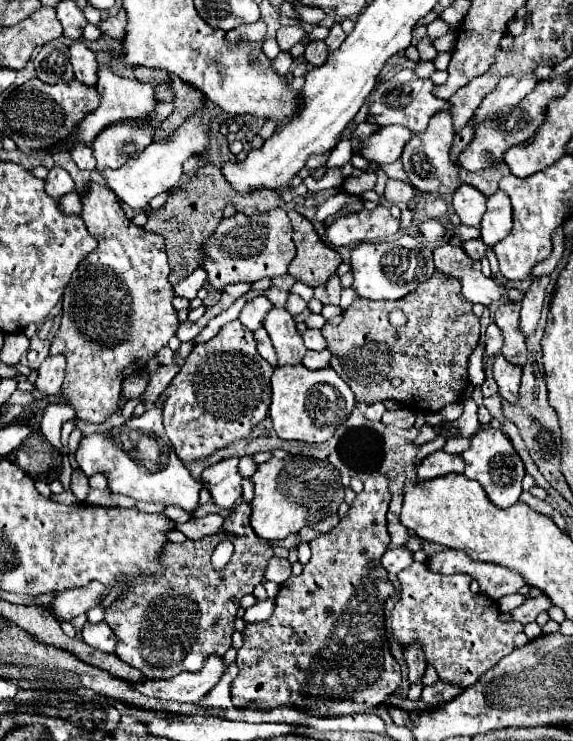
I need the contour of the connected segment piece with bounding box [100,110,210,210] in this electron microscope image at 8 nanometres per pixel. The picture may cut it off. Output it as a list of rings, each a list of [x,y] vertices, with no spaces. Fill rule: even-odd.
[[[202,110],[200,116],[192,116],[192,120],[184,122],[172,136],[168,136],[162,142],[152,142],[138,158],[128,160],[124,166],[116,170],[104,170],[100,172],[106,184],[112,188],[112,192],[120,198],[120,202],[128,204],[134,210],[148,208],[150,200],[162,192],[170,192],[178,186],[182,178],[182,164],[192,154],[202,154],[208,150],[208,130],[210,130],[210,114],[208,110]]]

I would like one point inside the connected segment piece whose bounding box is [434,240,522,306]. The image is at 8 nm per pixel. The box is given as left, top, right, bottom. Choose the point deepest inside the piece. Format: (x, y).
(452, 261)

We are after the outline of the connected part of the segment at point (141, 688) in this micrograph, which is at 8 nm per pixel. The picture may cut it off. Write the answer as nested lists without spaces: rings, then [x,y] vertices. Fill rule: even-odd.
[[[210,656],[200,672],[180,672],[178,676],[166,680],[144,680],[132,684],[144,696],[152,696],[158,700],[174,700],[194,704],[206,696],[206,692],[216,686],[220,676],[226,672],[224,660],[218,656]]]

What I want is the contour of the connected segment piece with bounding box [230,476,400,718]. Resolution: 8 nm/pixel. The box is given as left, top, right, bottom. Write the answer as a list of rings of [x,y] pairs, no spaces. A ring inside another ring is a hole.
[[[370,476],[364,482],[364,492],[356,496],[348,510],[348,516],[328,534],[310,542],[312,558],[304,564],[302,574],[290,576],[280,586],[274,600],[274,614],[266,622],[246,626],[244,644],[236,658],[240,674],[230,684],[230,696],[236,708],[248,708],[250,704],[256,704],[260,710],[284,706],[318,718],[338,718],[376,708],[396,692],[400,666],[390,654],[384,630],[384,602],[394,594],[394,586],[386,578],[384,568],[380,568],[380,556],[390,544],[386,530],[388,504],[388,478]]]

